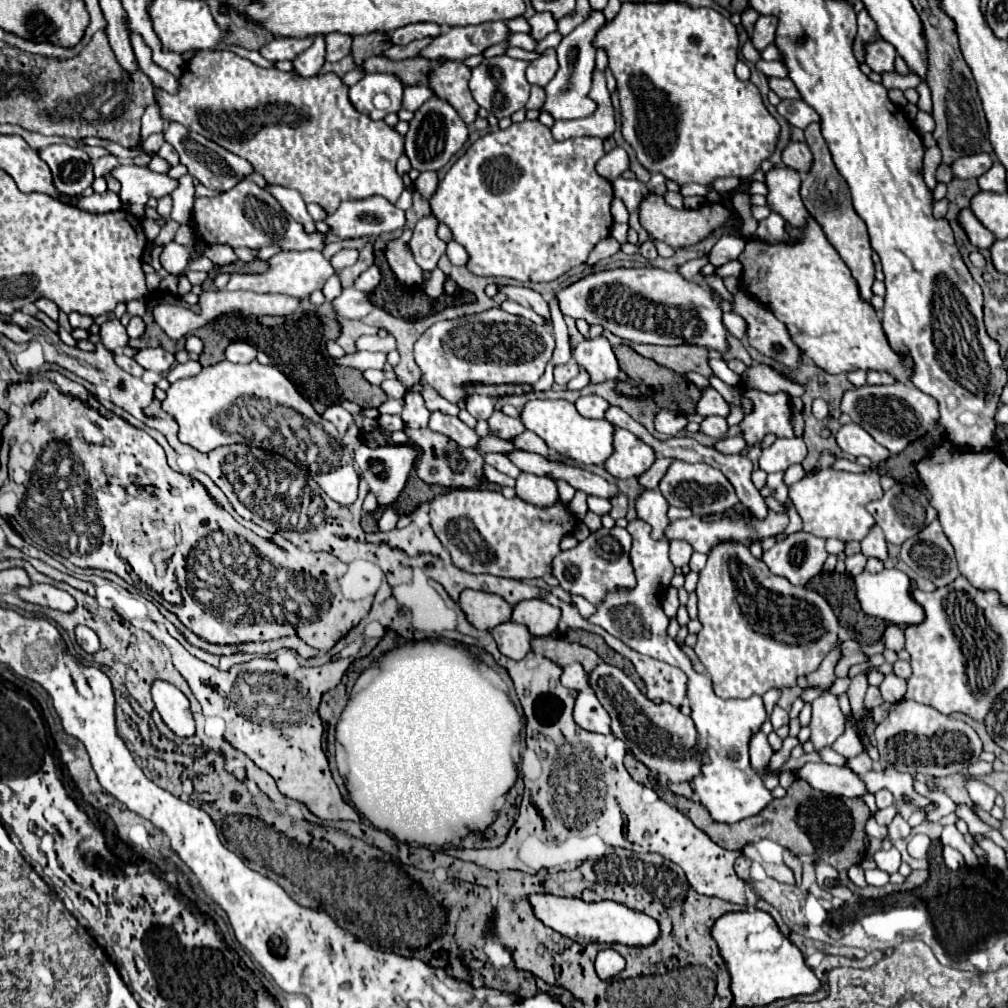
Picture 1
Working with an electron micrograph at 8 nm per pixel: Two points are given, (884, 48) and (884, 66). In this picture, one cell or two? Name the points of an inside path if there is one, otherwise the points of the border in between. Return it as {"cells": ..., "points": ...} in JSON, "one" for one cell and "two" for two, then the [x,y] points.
{"cells":"one","points":[[891,57]]}

